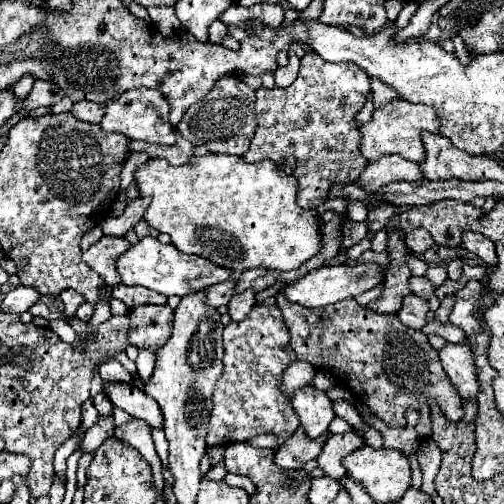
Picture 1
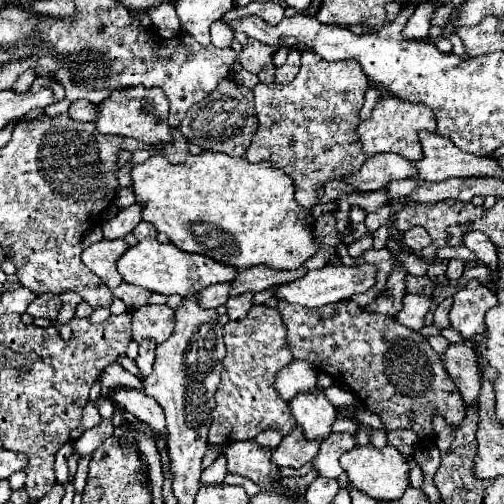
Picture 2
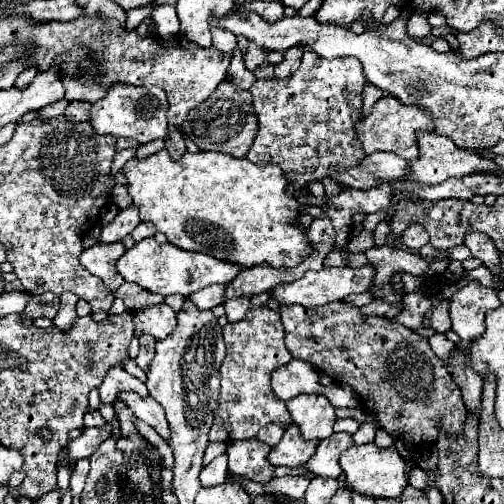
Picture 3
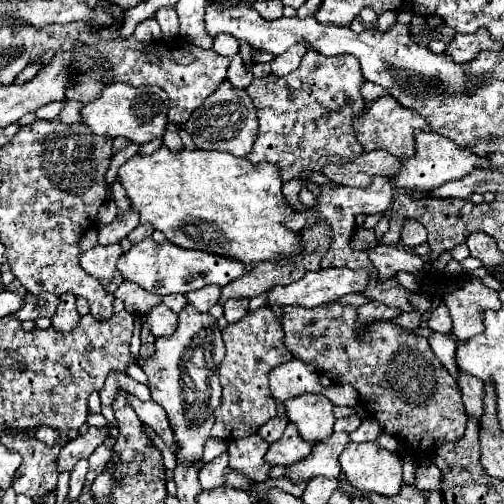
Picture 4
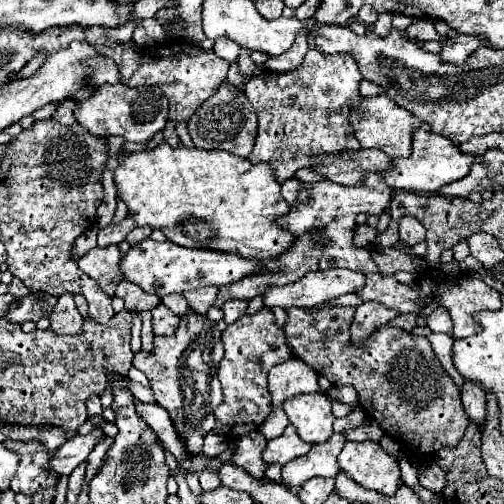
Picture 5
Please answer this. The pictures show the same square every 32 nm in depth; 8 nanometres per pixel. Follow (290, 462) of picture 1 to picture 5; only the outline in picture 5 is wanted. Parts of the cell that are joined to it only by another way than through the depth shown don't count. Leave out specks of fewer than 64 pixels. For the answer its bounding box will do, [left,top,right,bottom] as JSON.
[262,424,310,464]

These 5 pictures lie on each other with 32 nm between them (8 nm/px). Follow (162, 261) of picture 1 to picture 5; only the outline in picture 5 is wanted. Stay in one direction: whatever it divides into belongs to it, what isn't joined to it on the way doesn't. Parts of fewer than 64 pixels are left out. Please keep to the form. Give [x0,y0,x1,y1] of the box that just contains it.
[120,238,262,298]

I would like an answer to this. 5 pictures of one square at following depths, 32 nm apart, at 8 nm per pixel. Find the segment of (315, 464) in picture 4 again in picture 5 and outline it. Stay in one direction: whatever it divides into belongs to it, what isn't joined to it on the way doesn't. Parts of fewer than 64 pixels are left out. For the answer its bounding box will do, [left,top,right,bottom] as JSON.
[282,434,346,486]

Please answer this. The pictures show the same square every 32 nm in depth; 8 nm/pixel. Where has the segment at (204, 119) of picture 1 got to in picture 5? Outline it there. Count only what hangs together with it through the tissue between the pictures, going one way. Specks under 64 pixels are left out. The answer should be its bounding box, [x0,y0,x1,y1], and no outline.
[188,82,256,158]

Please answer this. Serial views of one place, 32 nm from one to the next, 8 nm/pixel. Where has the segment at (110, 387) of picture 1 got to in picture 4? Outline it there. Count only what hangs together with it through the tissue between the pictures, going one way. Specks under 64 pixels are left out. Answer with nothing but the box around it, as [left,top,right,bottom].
[128,394,178,454]

